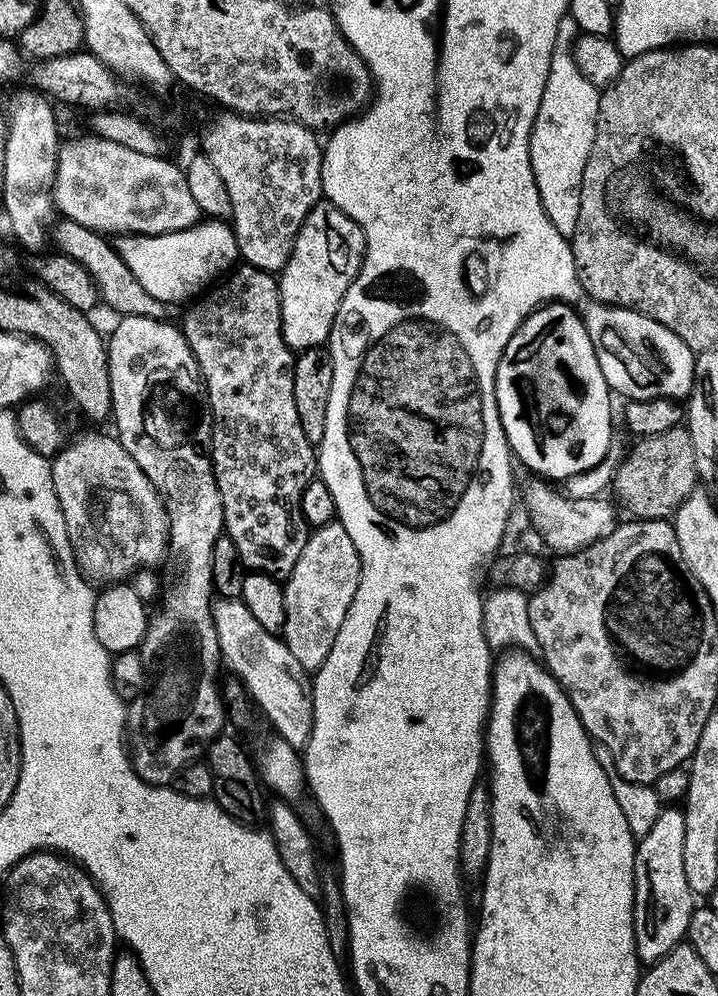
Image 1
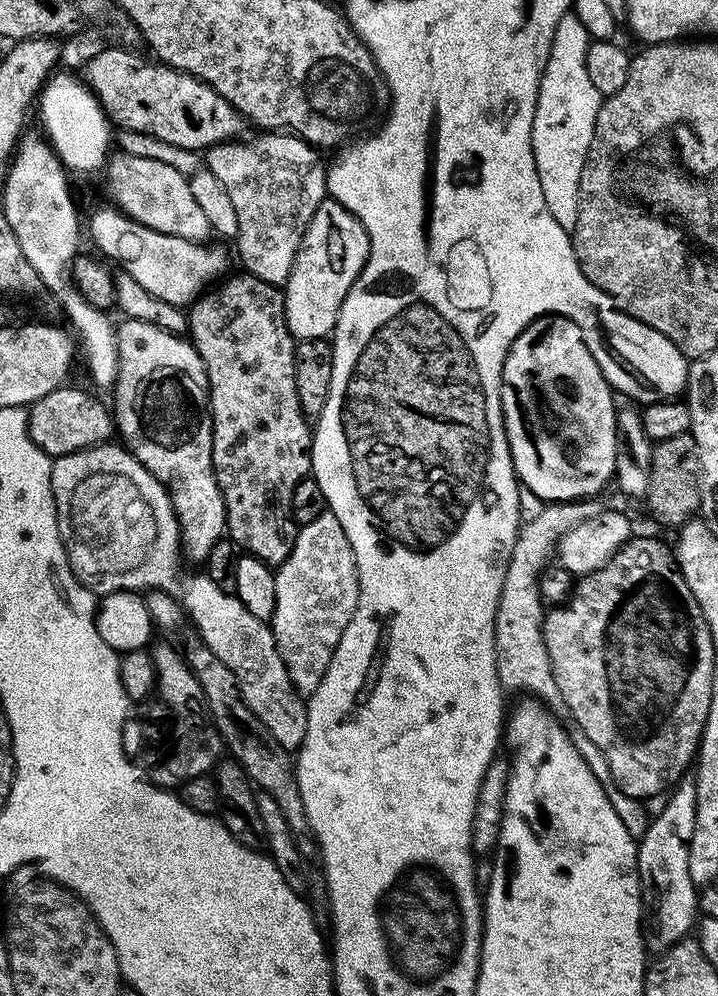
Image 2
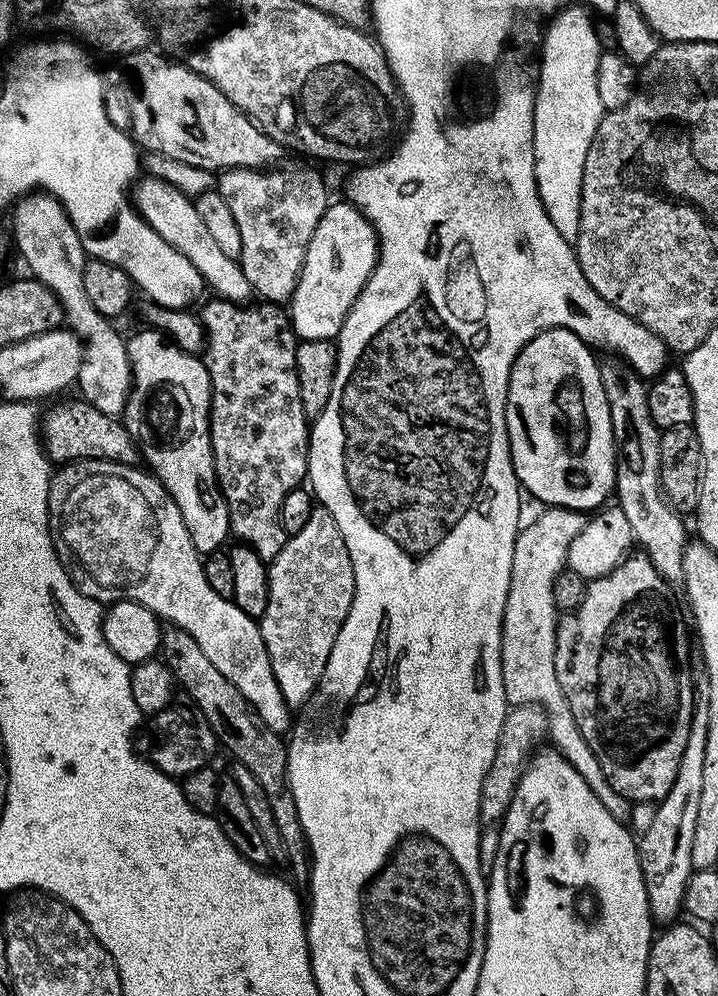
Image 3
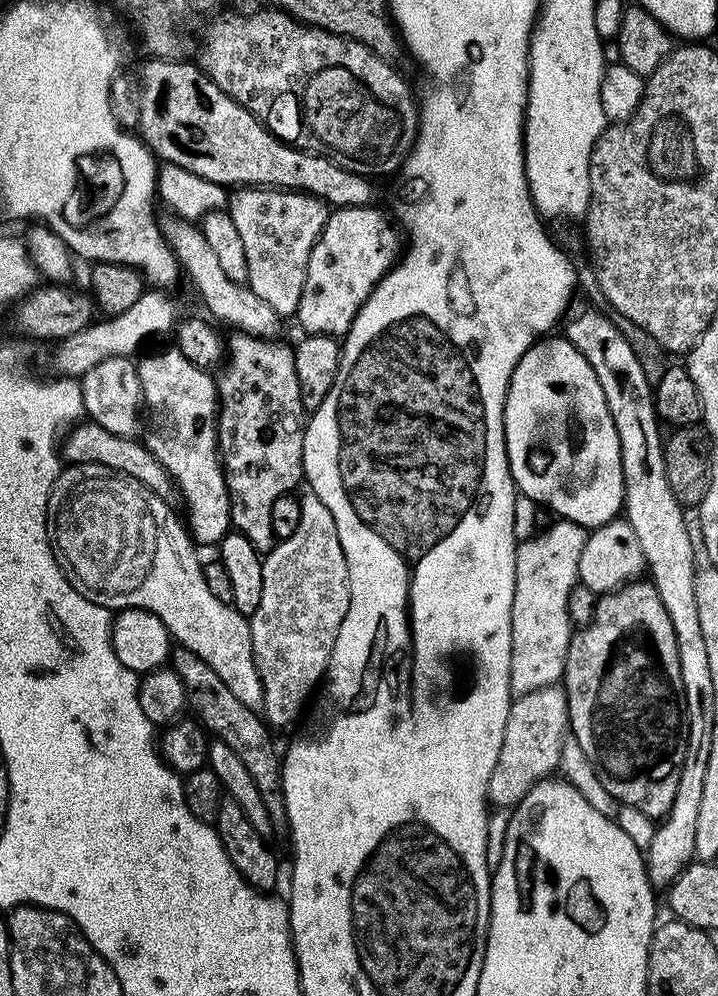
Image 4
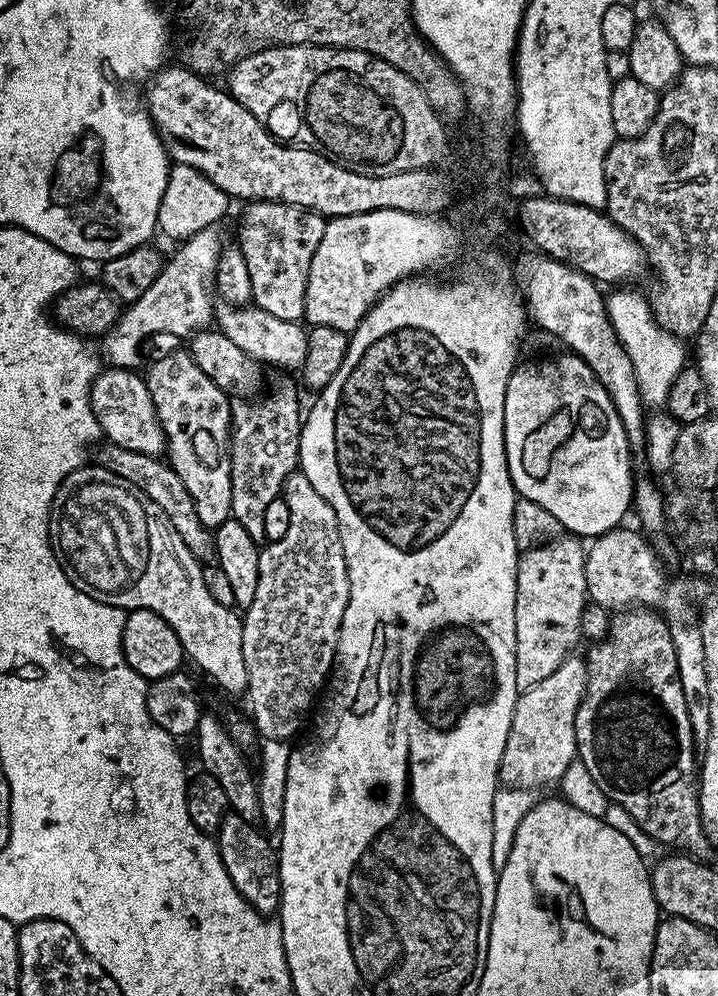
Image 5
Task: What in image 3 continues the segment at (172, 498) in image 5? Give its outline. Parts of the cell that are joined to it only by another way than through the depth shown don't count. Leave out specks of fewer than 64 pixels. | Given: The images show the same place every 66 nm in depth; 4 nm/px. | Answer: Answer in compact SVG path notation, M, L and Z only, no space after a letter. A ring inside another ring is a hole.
M82 398L56 404L48 413L43 413L38 431L42 437L44 451L53 465L63 466L74 460L109 460L119 464L135 465L138 449L132 435L124 429L119 419L102 414Z

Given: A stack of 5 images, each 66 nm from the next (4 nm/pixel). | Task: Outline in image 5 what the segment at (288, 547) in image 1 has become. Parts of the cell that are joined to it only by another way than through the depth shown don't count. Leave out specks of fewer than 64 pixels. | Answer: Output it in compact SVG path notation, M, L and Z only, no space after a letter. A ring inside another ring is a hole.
M280 384L269 396L236 398L231 401L230 478L231 519L243 526L246 534L258 542L264 540L264 519L270 502L281 499L284 483L297 471L300 463L300 429L302 408L300 396L292 384Z

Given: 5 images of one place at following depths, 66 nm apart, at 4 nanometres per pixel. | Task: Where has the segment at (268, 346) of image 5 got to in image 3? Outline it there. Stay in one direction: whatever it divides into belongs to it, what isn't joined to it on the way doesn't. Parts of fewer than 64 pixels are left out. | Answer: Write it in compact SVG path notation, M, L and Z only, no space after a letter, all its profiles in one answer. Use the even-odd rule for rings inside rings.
M145 175L137 179L134 184L134 203L140 217L153 228L174 250L178 250L194 266L204 279L205 285L212 288L217 297L237 302L248 302L253 299L254 293L250 282L246 282L246 274L240 269L239 263L231 260L214 242L214 238L206 231L206 226L202 222L202 217L198 215L198 210L193 197L186 195L182 190L167 184L162 178Z

